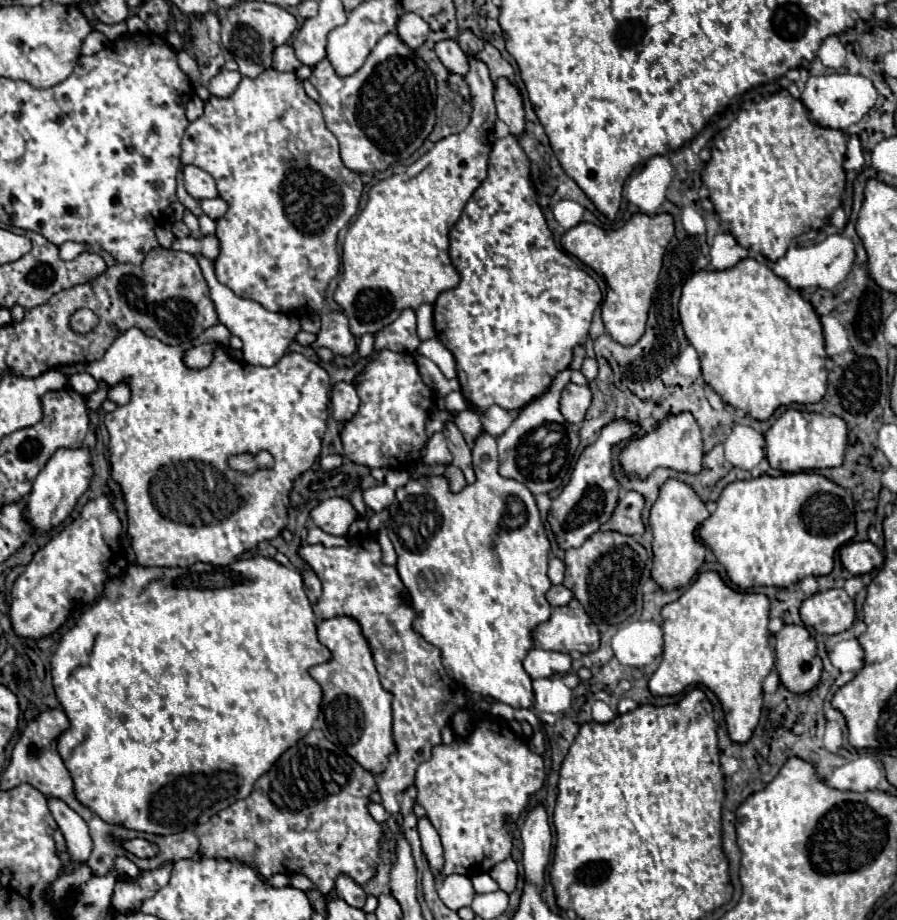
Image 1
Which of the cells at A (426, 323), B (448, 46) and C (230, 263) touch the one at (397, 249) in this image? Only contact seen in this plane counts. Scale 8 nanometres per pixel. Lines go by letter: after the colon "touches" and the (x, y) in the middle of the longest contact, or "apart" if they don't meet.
A: touches (424, 303)
B: touches (469, 66)
C: touches (353, 218)

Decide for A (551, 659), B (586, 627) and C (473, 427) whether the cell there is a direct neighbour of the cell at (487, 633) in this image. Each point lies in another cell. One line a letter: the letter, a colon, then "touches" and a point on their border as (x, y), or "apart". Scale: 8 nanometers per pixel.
A: touches (522, 664)
B: touches (538, 625)
C: touches (477, 437)

